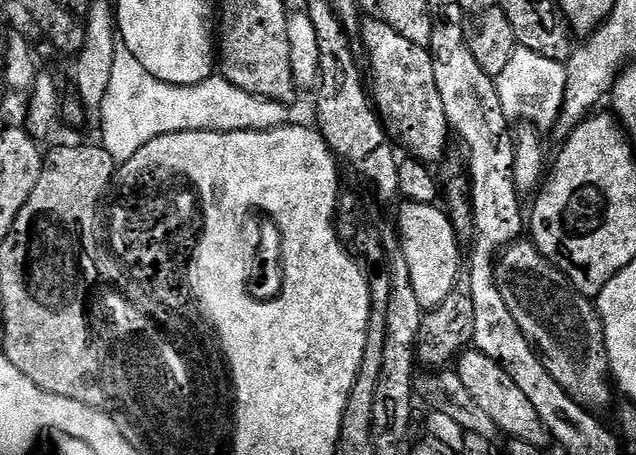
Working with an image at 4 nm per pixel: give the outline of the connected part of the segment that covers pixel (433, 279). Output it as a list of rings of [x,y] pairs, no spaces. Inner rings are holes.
[[[404,201],[400,204],[400,212],[398,216],[398,226],[402,243],[402,250],[404,253],[406,253],[407,264],[410,265],[410,282],[414,284],[414,293],[418,297],[418,301],[426,309],[434,309],[438,305],[442,305],[442,301],[446,301],[446,297],[450,297],[450,293],[454,290],[454,288],[456,288],[456,284],[462,275],[462,267],[460,271],[460,246],[462,246],[461,240],[456,234],[456,230],[452,228],[452,221],[448,218],[447,210],[440,208],[439,211],[438,208],[439,206],[430,203],[410,203]]]

